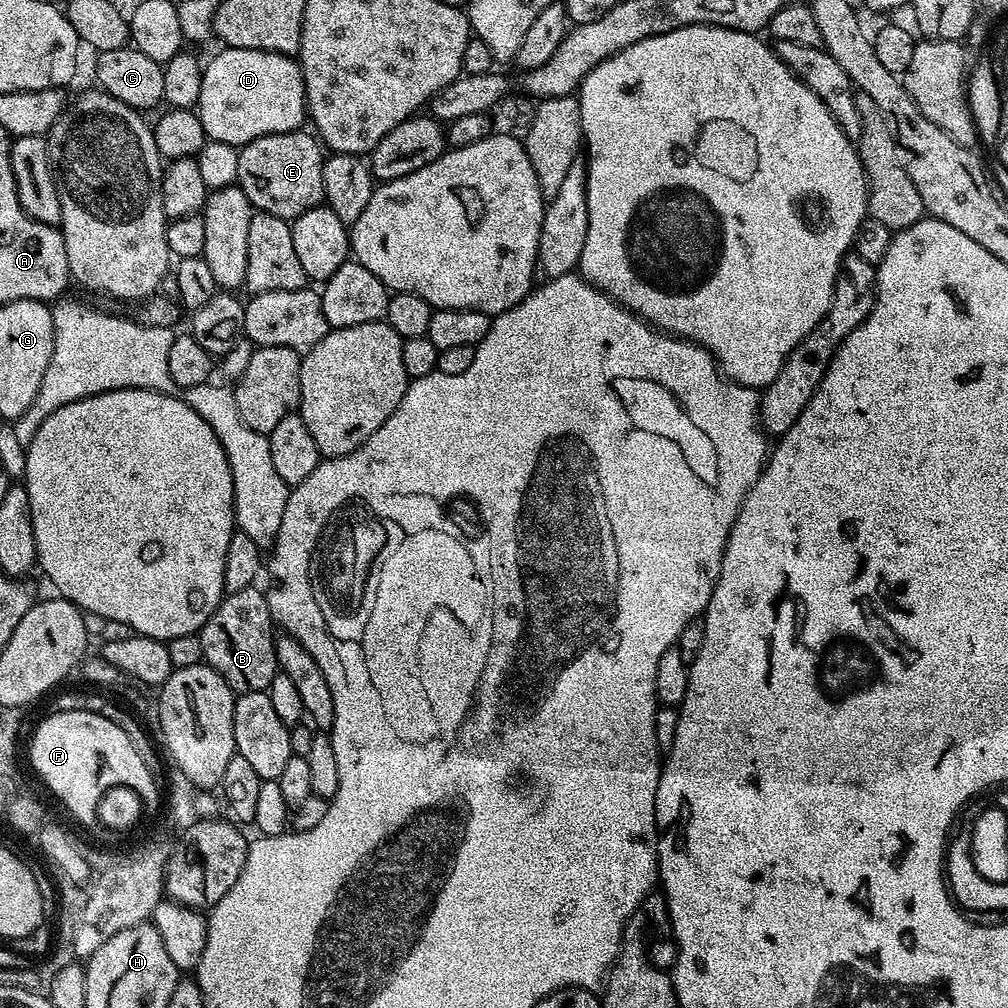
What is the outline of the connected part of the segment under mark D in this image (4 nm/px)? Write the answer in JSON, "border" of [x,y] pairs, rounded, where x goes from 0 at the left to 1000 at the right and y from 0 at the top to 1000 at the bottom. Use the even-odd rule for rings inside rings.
{"border":[[[247,48],[217,49],[219,52],[210,61],[201,64],[202,76],[200,89],[196,93],[193,110],[202,126],[206,139],[215,139],[225,143],[241,145],[252,137],[260,137],[277,131],[293,131],[304,119],[302,101],[302,75],[298,64],[290,56],[281,56],[278,52],[261,52]]]}

